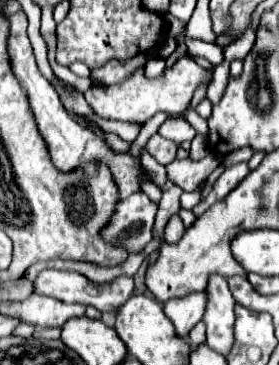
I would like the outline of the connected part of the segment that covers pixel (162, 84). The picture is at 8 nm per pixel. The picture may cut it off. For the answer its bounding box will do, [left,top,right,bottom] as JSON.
[84,56,212,124]

